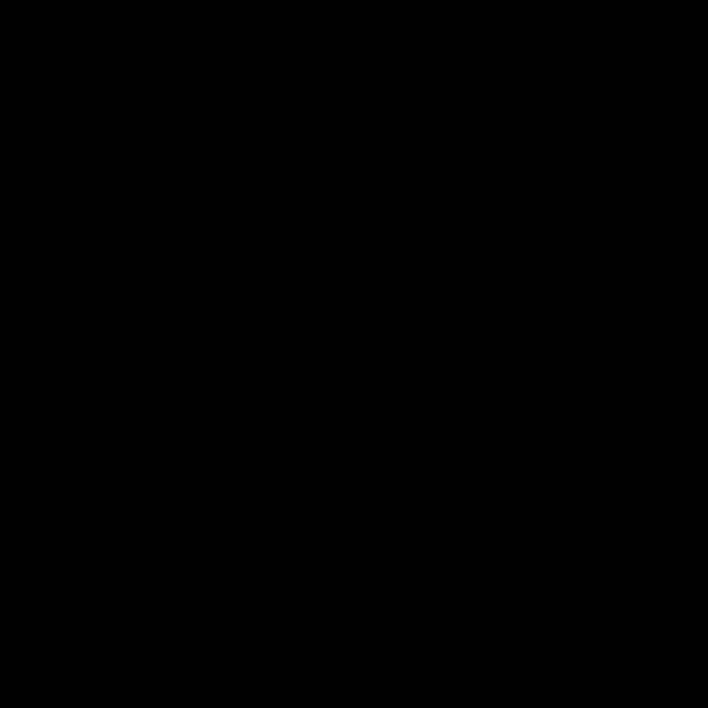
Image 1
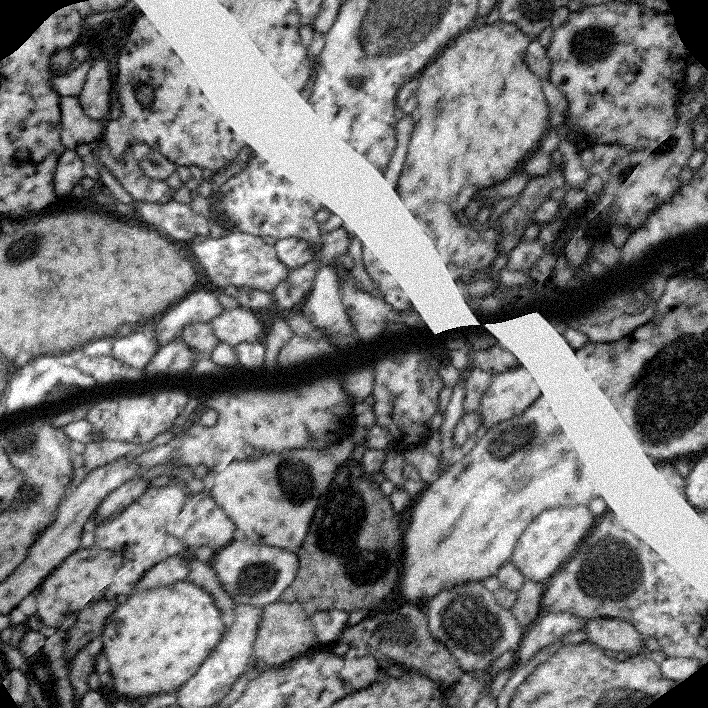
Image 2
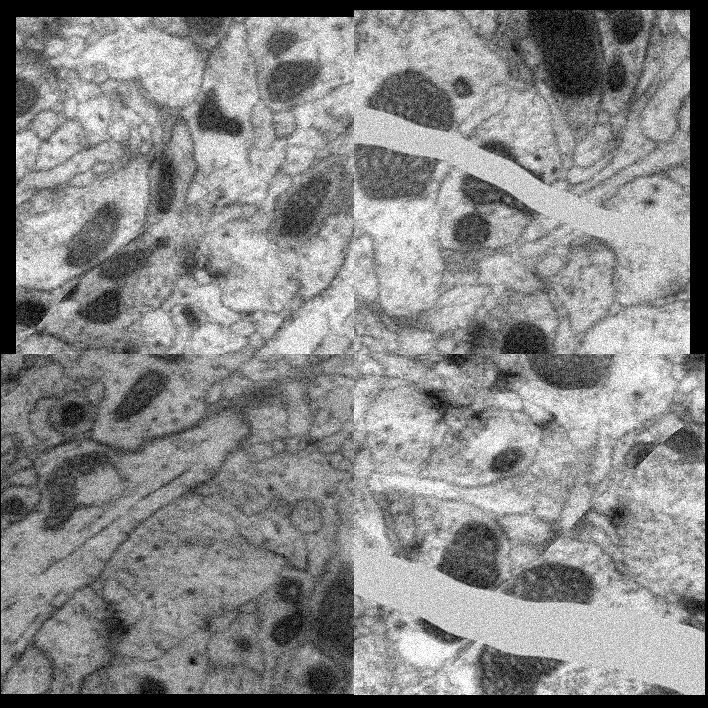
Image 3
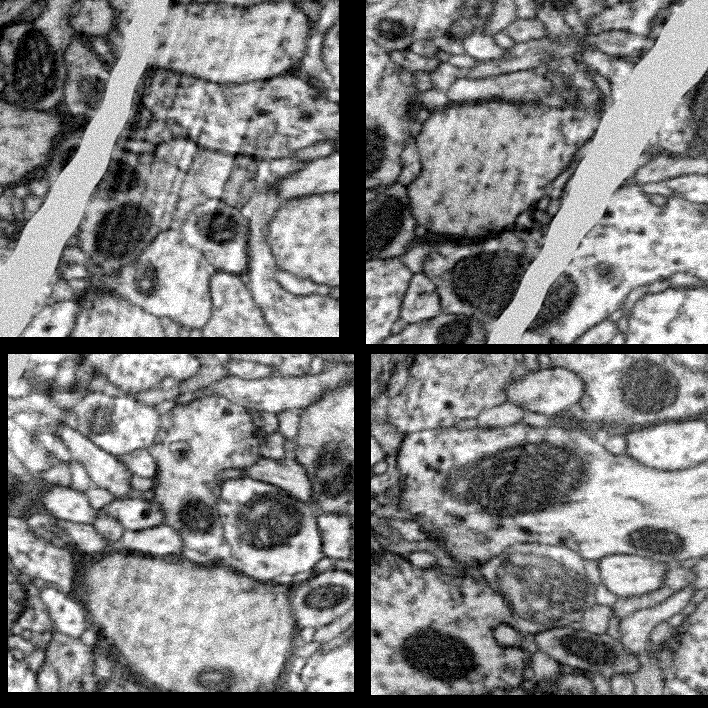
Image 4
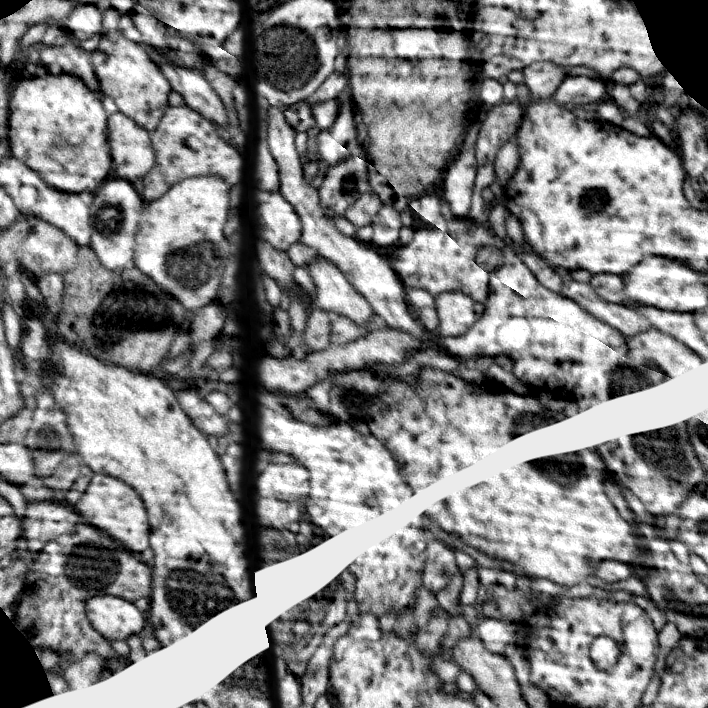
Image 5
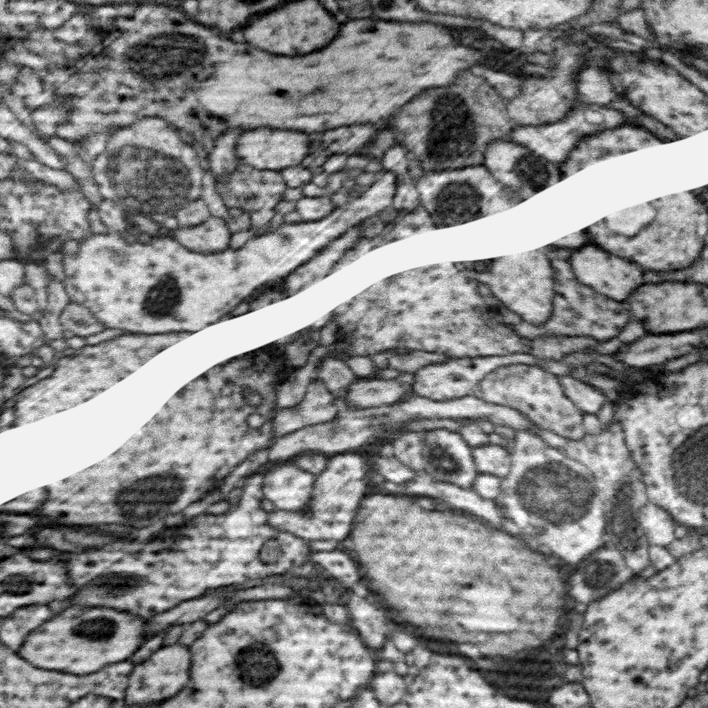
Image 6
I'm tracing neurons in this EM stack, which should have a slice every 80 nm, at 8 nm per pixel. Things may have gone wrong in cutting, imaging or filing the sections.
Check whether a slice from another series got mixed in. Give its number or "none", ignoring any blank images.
3

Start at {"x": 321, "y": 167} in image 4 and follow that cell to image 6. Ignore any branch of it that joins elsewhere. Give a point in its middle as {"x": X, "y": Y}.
{"x": 555, "y": 142}

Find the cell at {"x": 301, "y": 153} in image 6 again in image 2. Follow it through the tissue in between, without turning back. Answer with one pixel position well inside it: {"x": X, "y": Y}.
{"x": 505, "y": 396}

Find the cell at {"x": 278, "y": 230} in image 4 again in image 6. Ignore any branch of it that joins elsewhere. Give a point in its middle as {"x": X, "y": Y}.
{"x": 675, "y": 240}

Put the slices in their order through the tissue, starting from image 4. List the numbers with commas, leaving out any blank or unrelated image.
4, 2, 5, 6

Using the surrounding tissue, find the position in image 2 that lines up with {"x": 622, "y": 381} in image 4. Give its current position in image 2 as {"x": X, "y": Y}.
{"x": 633, "y": 561}

